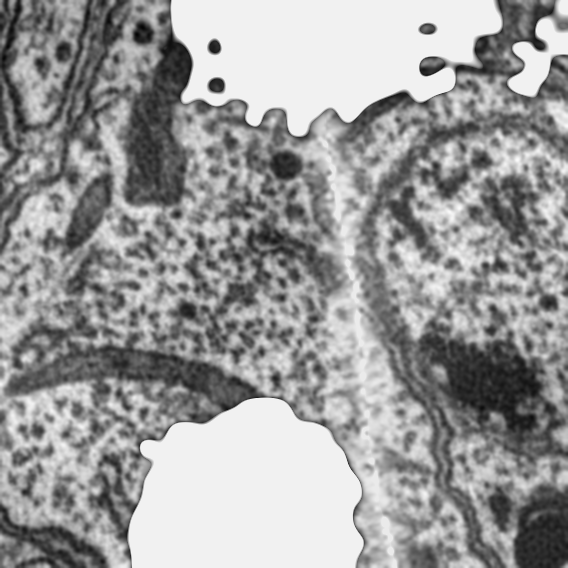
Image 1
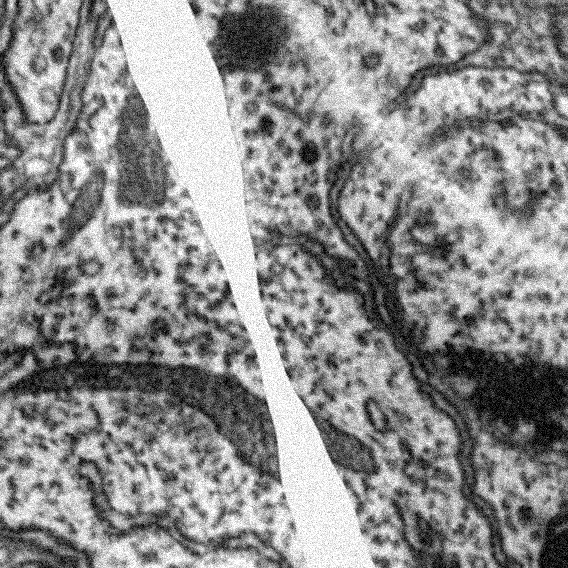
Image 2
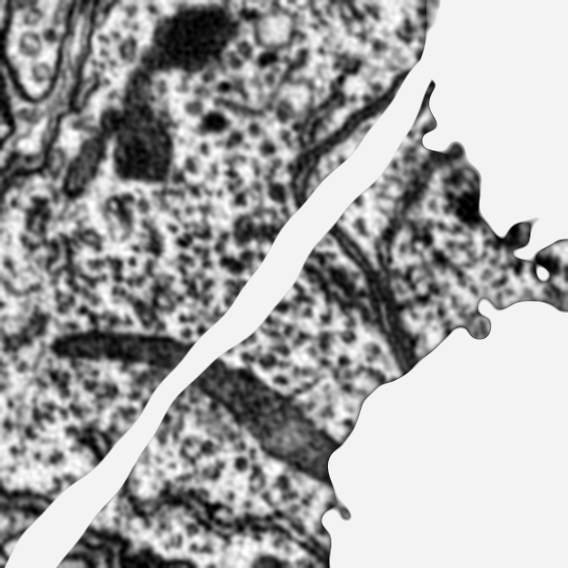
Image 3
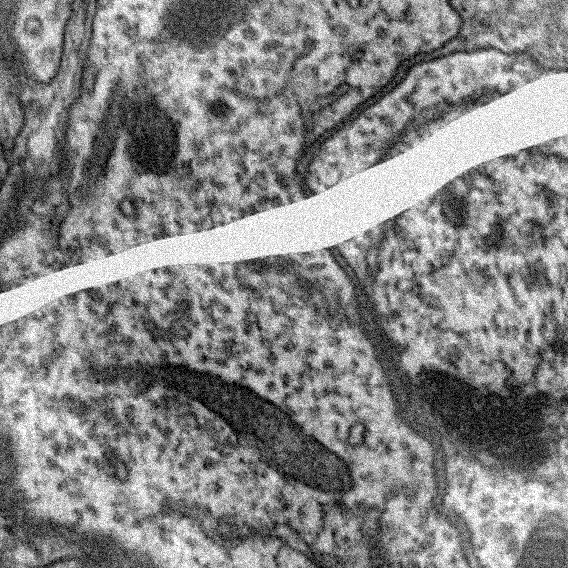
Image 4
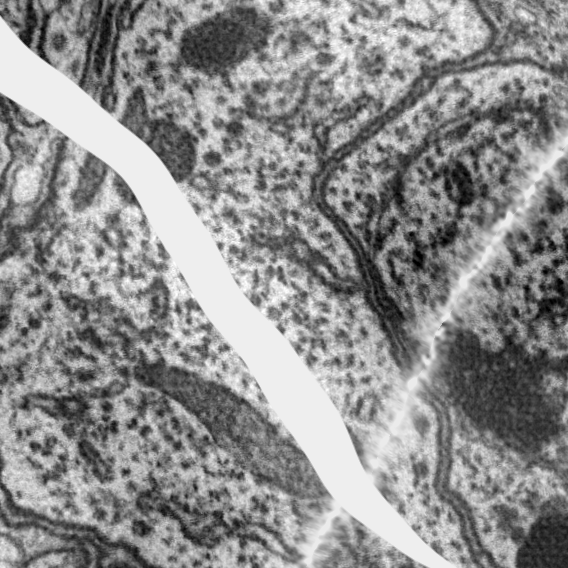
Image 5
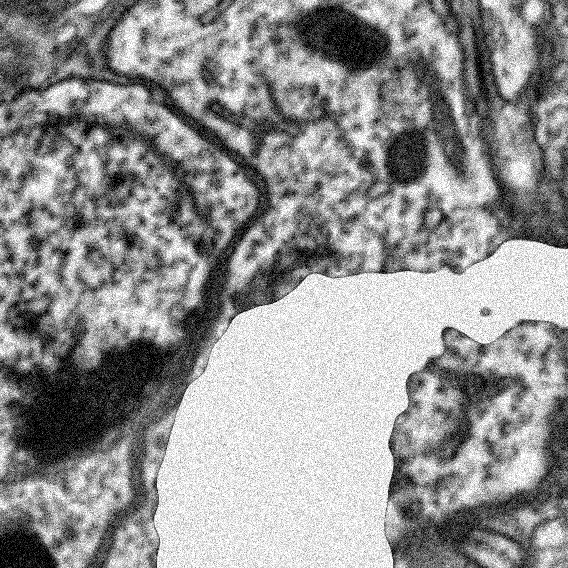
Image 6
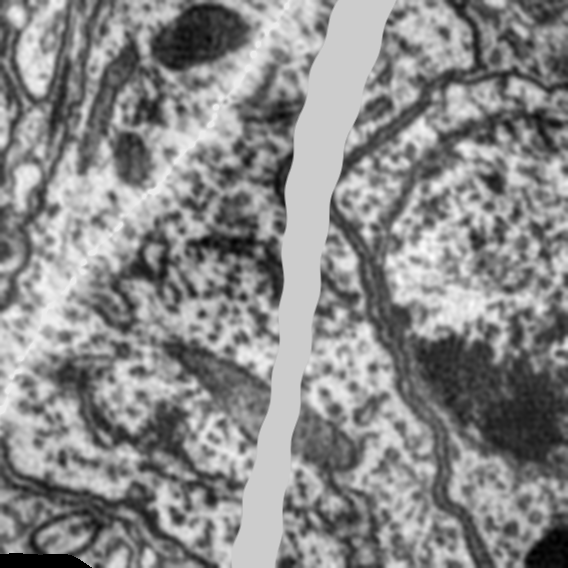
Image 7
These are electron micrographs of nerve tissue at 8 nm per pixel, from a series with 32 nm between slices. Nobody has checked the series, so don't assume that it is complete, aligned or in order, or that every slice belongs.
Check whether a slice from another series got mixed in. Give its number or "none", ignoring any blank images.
none

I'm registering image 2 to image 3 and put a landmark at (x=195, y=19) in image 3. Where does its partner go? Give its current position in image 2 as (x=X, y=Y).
(x=259, y=17)

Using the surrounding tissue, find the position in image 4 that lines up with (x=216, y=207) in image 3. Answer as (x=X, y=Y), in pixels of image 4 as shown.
(x=222, y=199)

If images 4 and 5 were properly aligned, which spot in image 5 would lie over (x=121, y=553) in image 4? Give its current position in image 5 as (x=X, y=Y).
(x=101, y=549)

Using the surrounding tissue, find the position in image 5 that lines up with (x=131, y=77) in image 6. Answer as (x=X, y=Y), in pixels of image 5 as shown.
(x=457, y=62)

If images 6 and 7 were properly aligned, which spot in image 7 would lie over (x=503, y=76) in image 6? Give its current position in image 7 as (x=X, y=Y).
(x=42, y=79)

